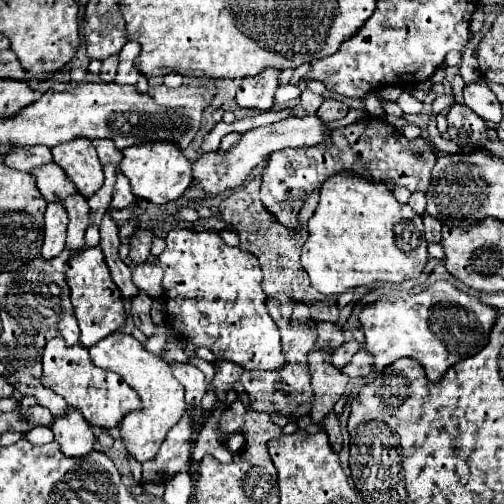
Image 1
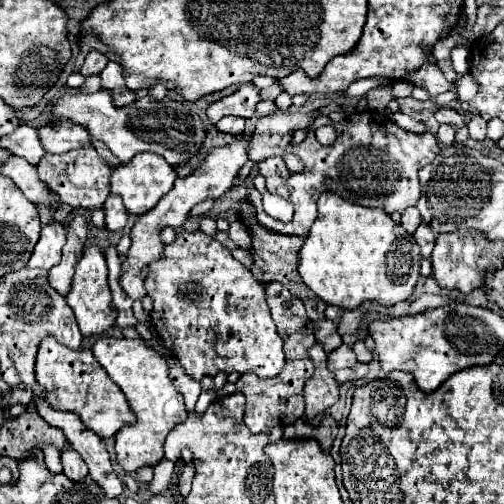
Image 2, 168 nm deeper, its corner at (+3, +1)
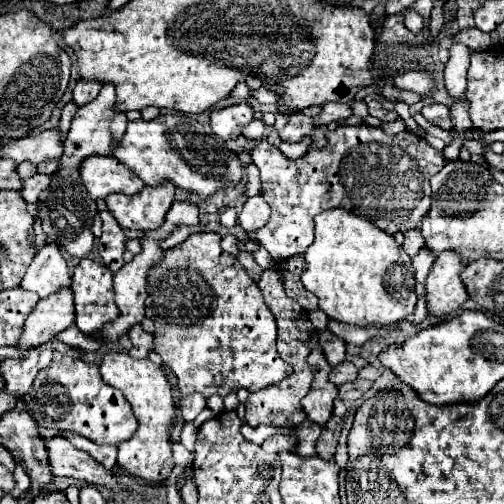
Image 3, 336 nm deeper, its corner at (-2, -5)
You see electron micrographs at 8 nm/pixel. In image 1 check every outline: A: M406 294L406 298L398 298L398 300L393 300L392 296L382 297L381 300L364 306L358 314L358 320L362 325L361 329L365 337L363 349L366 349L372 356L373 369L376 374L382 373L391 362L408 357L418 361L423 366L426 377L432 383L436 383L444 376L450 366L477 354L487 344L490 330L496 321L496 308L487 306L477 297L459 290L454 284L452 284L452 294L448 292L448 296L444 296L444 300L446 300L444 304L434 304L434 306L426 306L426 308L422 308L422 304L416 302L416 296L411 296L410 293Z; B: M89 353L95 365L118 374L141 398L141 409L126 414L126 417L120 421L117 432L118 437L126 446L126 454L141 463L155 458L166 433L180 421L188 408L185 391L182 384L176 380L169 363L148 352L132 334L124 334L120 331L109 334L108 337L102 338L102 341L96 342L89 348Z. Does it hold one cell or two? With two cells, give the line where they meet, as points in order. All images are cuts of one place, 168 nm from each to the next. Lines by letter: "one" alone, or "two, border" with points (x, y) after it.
A: one
B: one

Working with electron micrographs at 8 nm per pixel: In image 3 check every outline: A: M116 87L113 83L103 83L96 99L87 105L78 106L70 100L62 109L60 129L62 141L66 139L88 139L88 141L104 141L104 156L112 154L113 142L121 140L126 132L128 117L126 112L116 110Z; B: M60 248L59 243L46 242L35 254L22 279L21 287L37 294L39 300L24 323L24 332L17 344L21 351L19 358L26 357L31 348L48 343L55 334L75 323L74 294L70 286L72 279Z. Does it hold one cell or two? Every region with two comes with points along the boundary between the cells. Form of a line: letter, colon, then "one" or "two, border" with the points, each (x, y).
A: two, border (79, 106), (70, 122), (66, 138)
B: two, border (69, 285), (60, 286), (47, 297), (39, 299)

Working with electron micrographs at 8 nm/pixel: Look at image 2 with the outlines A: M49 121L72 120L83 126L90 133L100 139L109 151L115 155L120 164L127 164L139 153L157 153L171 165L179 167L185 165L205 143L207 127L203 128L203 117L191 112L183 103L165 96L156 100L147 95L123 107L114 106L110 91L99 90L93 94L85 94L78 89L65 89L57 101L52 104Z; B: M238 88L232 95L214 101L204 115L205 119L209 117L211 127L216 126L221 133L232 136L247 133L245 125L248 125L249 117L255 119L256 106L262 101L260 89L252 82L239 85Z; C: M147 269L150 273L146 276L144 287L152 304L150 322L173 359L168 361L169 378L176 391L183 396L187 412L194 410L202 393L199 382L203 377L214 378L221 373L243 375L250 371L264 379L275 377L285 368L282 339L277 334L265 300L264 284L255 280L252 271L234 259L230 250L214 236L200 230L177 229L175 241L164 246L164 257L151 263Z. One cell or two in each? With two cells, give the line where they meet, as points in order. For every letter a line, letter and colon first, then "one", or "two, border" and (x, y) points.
A: one
B: two, border (248, 121), (240, 116), (228, 115), (223, 117), (216, 125)
C: two, border (172, 360), (177, 361), (198, 382)

